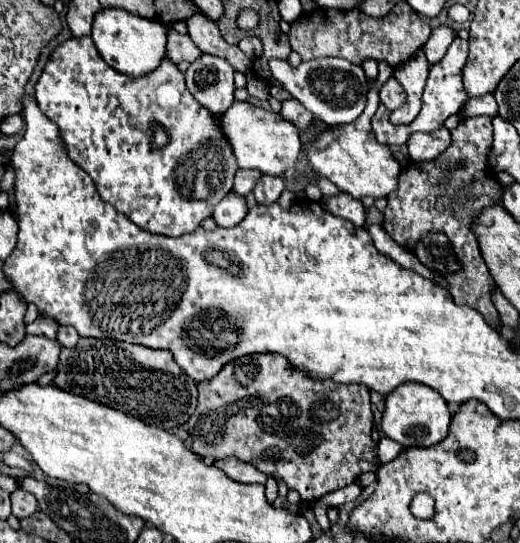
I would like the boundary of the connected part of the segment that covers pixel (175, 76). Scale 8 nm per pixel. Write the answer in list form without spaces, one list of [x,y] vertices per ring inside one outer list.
[[[89,36],[69,38],[67,42],[63,42],[61,46],[55,48],[55,52],[53,52],[51,60],[47,62],[47,66],[45,66],[43,74],[41,74],[41,78],[39,78],[37,86],[35,86],[35,90],[37,90],[35,96],[37,96],[37,104],[39,104],[41,112],[43,112],[47,118],[51,118],[51,120],[59,126],[61,138],[63,138],[63,142],[67,144],[69,158],[71,158],[77,166],[81,166],[81,168],[93,178],[93,182],[95,182],[95,186],[97,186],[101,198],[103,198],[105,202],[109,202],[117,212],[125,214],[125,216],[127,216],[133,224],[137,224],[139,228],[143,228],[143,230],[147,230],[147,232],[153,232],[153,234],[163,234],[163,236],[181,236],[181,234],[193,232],[193,230],[201,224],[201,220],[205,220],[205,218],[209,218],[209,216],[213,214],[215,204],[231,192],[231,188],[233,188],[233,176],[235,176],[235,172],[237,172],[237,168],[239,168],[237,162],[235,162],[233,150],[231,150],[229,142],[225,140],[225,136],[221,134],[221,128],[219,128],[215,116],[213,116],[207,108],[203,108],[203,106],[189,94],[189,90],[187,90],[187,86],[185,86],[185,76],[183,76],[183,72],[179,72],[177,66],[175,66],[171,60],[165,58],[165,60],[161,62],[161,66],[159,66],[155,72],[147,74],[147,76],[131,78],[131,76],[123,76],[121,72],[115,72],[113,68],[109,68],[109,66],[103,62],[103,58],[99,56],[99,52],[97,52],[95,44],[93,44],[93,40],[91,40]]]

